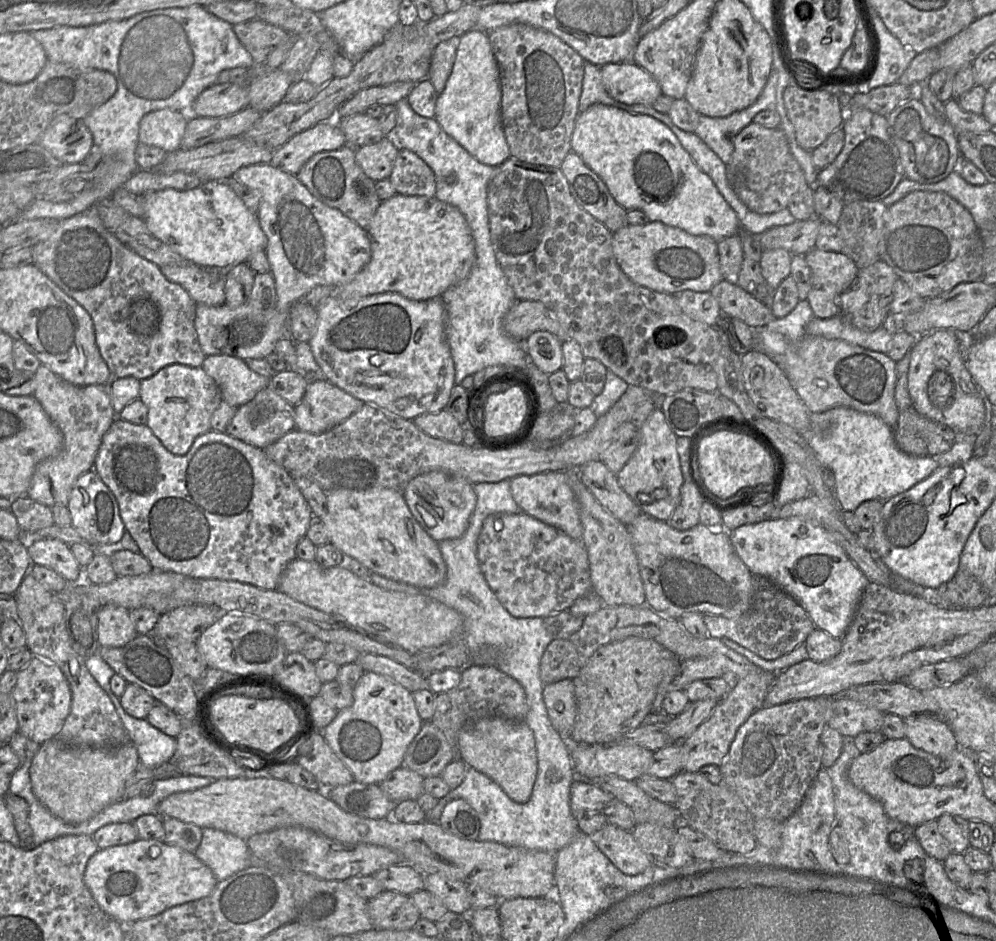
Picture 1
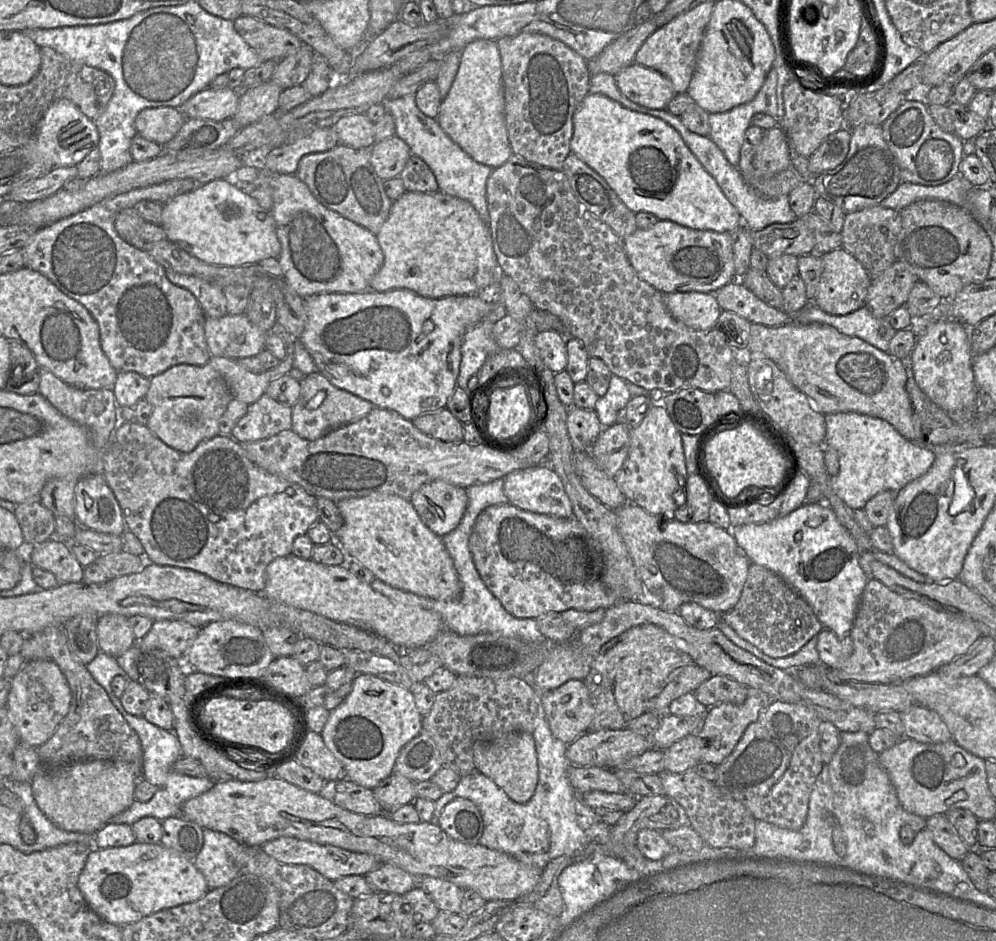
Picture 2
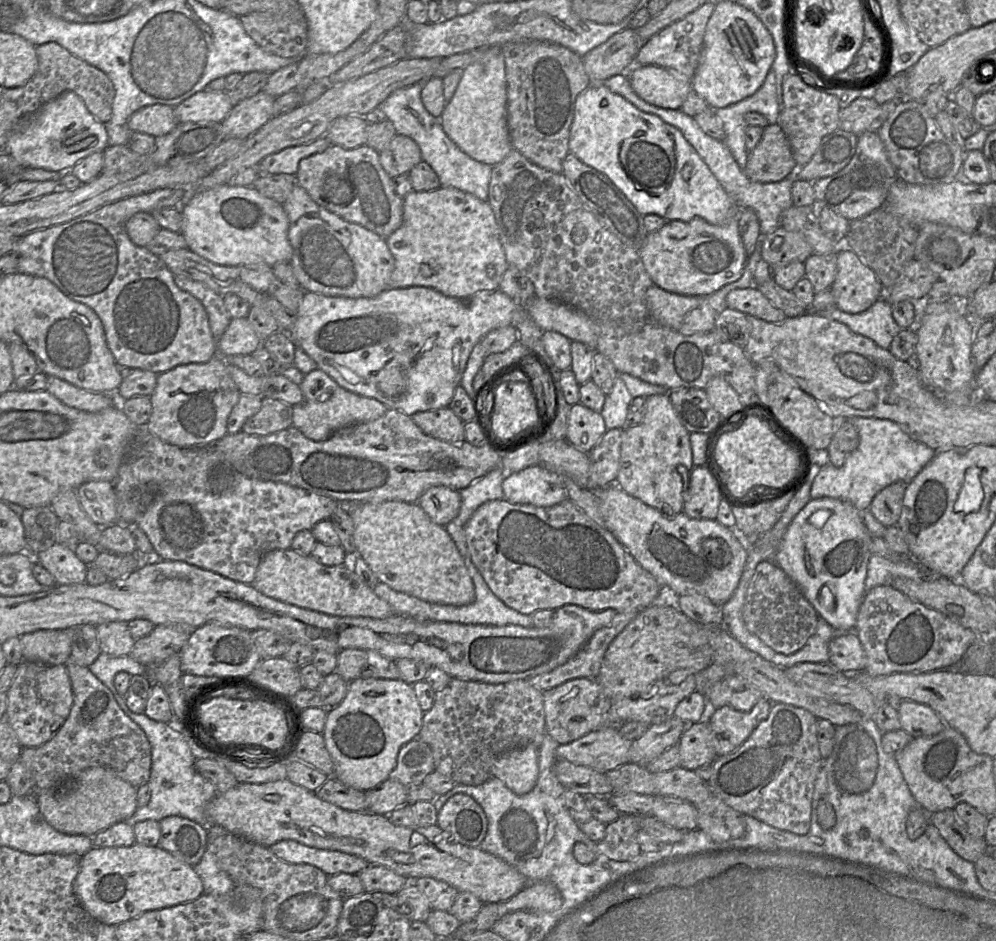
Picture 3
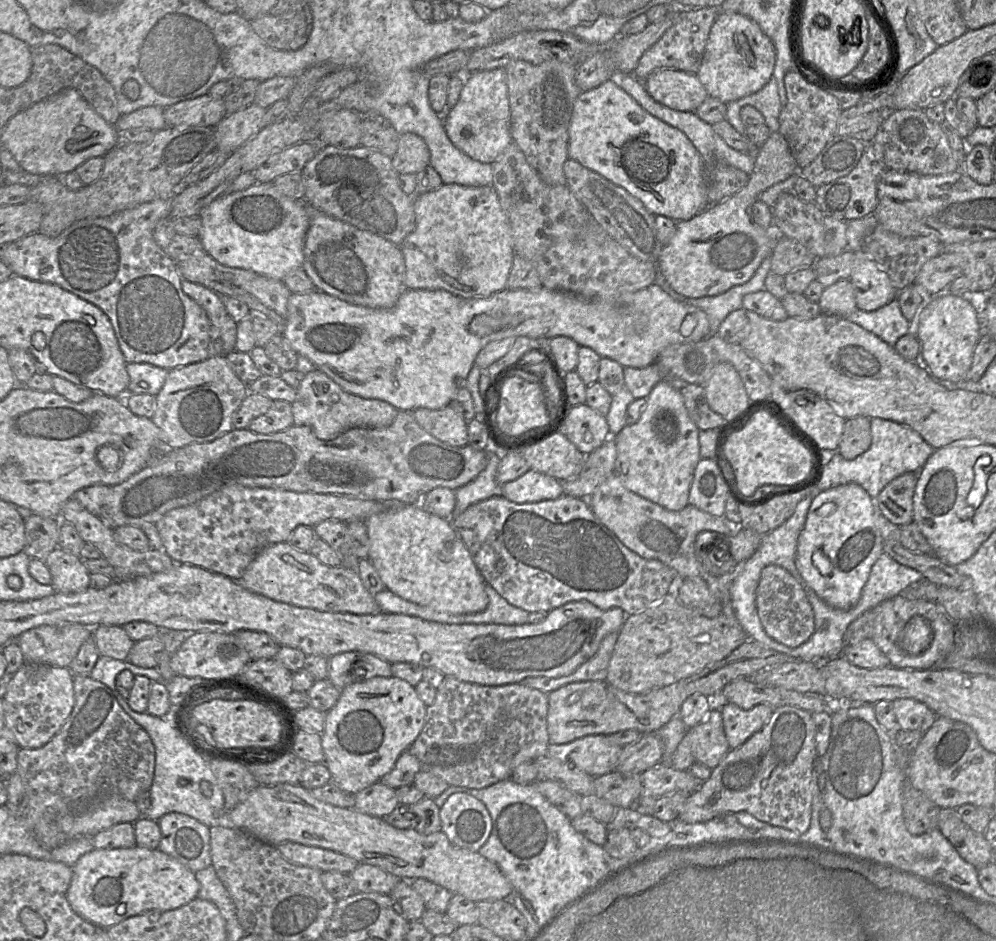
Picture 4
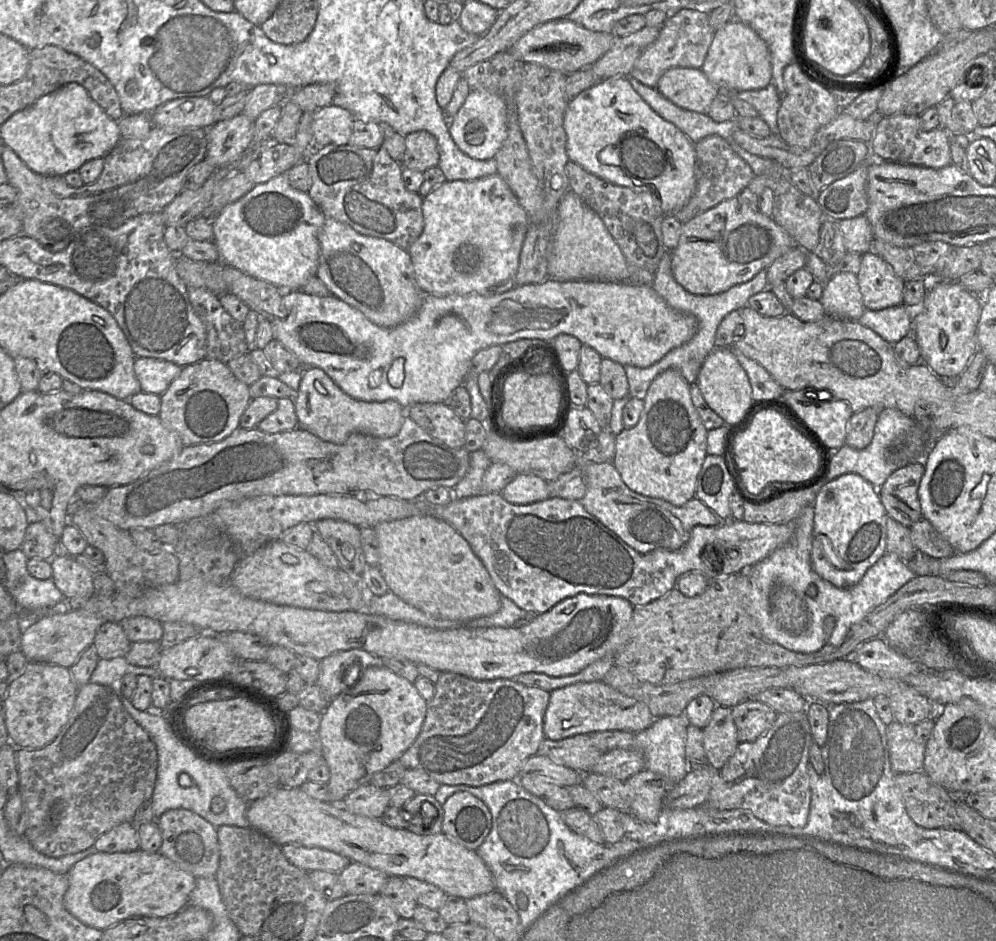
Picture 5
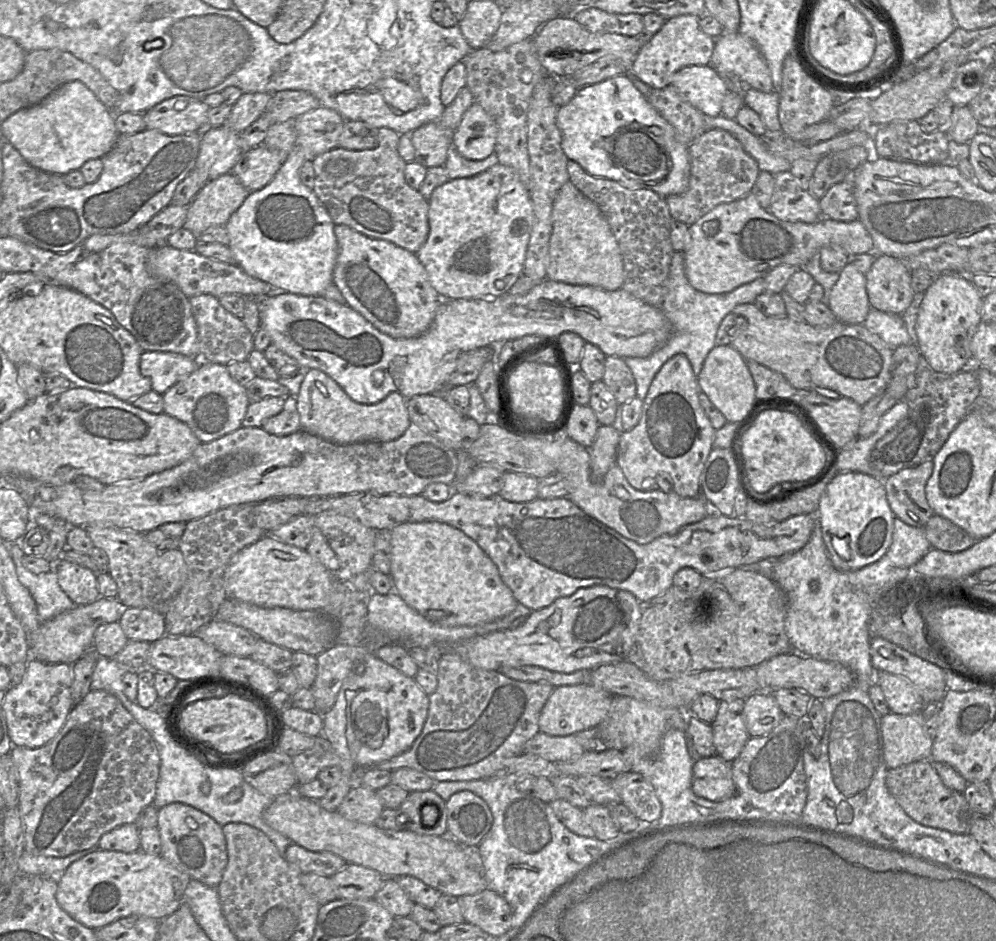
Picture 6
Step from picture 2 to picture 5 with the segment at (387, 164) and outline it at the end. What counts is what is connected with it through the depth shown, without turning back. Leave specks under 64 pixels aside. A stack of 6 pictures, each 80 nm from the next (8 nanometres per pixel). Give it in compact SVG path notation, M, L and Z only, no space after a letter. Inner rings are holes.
M417 131L405 136L403 168L424 172L438 166L439 151L436 138L427 131Z

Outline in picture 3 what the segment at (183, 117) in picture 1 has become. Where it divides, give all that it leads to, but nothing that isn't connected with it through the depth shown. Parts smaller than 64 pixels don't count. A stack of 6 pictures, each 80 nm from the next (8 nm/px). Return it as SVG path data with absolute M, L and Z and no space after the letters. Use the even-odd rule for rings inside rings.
M153 104L134 112L127 125L131 132L142 132L154 137L171 132L178 124L174 108L164 104Z

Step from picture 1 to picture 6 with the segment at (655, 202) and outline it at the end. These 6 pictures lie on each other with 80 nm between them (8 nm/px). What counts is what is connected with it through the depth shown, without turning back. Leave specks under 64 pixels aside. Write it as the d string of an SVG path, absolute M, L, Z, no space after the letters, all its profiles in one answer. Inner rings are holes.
M620 74L597 84L587 85L578 89L567 104L559 107L557 127L562 135L562 150L568 160L577 162L594 177L613 180L631 190L652 190L664 198L679 195L687 189L689 182L688 145L676 139L673 127L648 103L632 81L633 78L628 74Z

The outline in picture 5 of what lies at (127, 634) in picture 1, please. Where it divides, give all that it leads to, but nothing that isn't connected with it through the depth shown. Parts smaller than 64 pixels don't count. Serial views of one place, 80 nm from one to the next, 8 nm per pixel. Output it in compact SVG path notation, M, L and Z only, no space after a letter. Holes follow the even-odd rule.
M104 622L97 629L92 643L99 659L125 657L132 643L120 623Z

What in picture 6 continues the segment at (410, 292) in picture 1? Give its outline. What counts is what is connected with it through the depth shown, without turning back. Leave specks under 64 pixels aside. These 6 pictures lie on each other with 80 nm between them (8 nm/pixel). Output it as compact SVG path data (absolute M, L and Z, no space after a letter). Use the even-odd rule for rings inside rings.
M497 163L475 176L448 180L432 192L428 203L429 234L416 256L440 297L493 301L508 293L522 274L534 222L530 192L516 171Z

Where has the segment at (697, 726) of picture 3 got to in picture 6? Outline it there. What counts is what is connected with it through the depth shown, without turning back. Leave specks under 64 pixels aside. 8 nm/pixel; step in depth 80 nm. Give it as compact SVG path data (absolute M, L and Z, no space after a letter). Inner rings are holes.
M744 699L720 701L717 715L711 722L716 755L733 762L750 738L743 718Z

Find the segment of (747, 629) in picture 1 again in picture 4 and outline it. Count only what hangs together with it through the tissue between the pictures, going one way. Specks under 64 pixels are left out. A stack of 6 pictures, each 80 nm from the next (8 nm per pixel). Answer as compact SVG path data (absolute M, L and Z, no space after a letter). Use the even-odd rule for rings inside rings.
M768 565L763 568L755 600L757 613L765 632L777 642L788 647L797 647L813 634L815 617L804 586L783 567Z

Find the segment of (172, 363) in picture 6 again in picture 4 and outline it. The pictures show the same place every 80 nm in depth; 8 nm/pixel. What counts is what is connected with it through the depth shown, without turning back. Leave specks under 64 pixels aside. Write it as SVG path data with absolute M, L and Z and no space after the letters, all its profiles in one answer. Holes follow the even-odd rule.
M127 363L126 371L129 375L128 393L156 396L169 370L148 363Z

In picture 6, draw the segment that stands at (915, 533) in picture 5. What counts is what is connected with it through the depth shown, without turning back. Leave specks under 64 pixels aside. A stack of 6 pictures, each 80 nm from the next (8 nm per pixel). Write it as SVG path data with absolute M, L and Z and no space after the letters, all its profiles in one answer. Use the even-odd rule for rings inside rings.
M939 515L929 519L924 531L932 548L945 552L961 552L977 542L964 529Z

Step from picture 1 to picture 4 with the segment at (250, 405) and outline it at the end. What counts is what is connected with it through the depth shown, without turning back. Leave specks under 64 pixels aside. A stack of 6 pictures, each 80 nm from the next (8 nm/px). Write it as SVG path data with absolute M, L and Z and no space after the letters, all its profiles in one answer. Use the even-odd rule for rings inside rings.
M273 400L269 410L254 420L247 427L259 434L272 434L283 431L293 425L292 404L284 400Z

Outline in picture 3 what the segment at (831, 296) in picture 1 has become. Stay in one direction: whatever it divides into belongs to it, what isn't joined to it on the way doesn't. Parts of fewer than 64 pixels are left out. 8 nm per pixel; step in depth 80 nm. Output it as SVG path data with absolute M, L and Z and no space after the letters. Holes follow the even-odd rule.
M840 247L836 256L837 273L829 288L834 306L851 314L865 311L883 296L882 284L873 270L850 249Z

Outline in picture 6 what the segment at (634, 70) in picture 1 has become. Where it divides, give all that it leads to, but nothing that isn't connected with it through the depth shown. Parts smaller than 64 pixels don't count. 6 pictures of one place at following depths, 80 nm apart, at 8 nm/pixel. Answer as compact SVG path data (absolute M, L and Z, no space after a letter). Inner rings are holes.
M710 65L686 66L671 76L669 85L703 114L712 117L721 114L727 89Z

